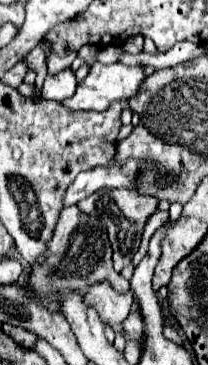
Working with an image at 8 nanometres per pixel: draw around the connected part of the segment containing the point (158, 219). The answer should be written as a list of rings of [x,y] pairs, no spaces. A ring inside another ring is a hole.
[[[166,210],[166,212],[156,212],[156,214],[148,220],[146,230],[144,230],[144,236],[142,236],[142,244],[140,244],[140,256],[134,256],[134,260],[132,260],[134,266],[138,266],[140,260],[146,256],[146,252],[148,252],[148,242],[150,242],[150,238],[154,236],[154,232],[156,232],[158,228],[162,228],[166,222],[168,222],[168,210]]]

